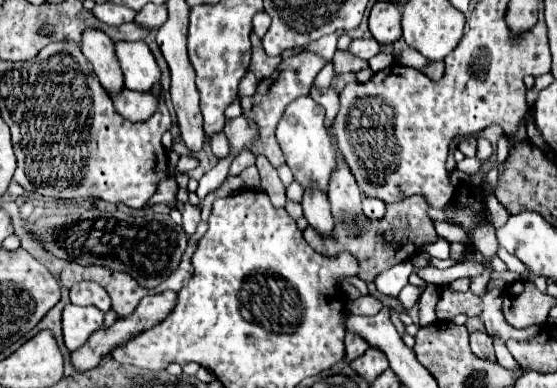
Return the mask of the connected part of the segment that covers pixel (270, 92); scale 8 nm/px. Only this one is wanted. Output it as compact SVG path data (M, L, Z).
M301 51L299 55L283 59L281 65L275 69L275 73L271 77L265 77L259 83L259 87L257 87L253 97L243 97L241 99L243 115L253 119L257 123L257 127L259 127L259 133L261 133L261 137L249 147L249 151L253 151L255 155L265 155L273 163L273 167L279 167L285 161L285 157L283 157L283 153L279 149L279 143L275 139L275 127L277 127L287 103L291 103L293 99L297 99L301 95L309 95L309 89L311 89L317 73L323 69L325 63L327 63L327 59L323 59L323 57L315 55L315 53L309 53L309 51Z

